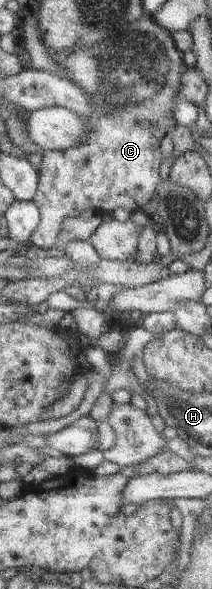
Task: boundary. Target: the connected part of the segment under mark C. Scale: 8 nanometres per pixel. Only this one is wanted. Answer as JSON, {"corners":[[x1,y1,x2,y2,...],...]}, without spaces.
{"corners":[[143,17,126,25,119,33,86,48,79,46,61,53,47,45,45,49,58,67,65,70,71,81,81,87,85,94,89,94,96,109,96,114,85,117,88,118,90,132,80,144,64,150,43,151,39,168,39,191,33,198,41,212,41,223,33,232,32,245,50,253,56,250,65,219,77,217,77,214,88,209,94,210,99,216,105,212,114,213,120,207,139,213,151,203,157,186,166,175,161,143,165,135,169,135,173,127,178,125,174,110,177,94,181,90,181,78,187,66,170,31,155,23,151,17]]}

